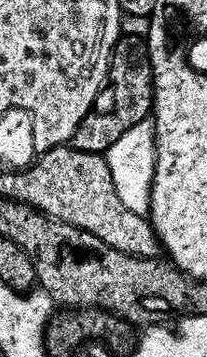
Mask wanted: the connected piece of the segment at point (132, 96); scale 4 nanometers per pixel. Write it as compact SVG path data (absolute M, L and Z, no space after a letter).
M124 34L111 52L109 88L111 87L111 111L93 109L77 125L70 146L79 151L105 153L119 137L124 136L133 125L146 120L153 111L155 87L151 83L151 62L147 56L147 45L142 38Z

